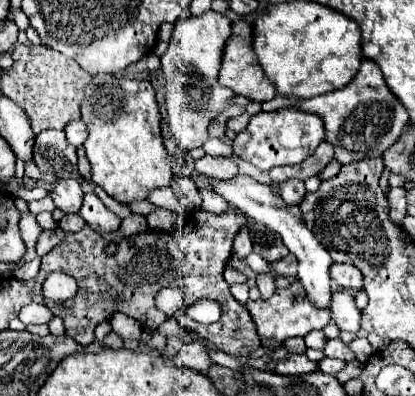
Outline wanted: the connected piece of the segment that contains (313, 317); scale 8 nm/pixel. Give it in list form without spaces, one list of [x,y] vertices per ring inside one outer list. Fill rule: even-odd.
[[[294,281],[288,289],[276,289],[270,299],[248,301],[246,309],[250,311],[256,323],[258,335],[272,341],[286,341],[290,337],[306,337],[310,331],[322,329],[330,321],[330,311],[314,309],[314,305],[306,301],[306,293],[302,293],[302,285],[298,285],[298,281]]]

